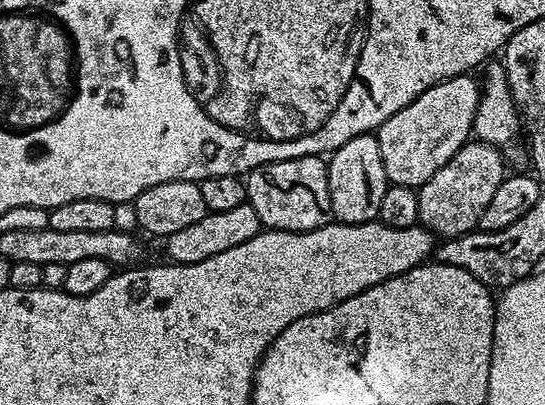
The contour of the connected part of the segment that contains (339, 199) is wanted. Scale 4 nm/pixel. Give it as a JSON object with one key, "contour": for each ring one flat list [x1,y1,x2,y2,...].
{"contour":[[377,134,352,137,328,159,328,189,332,197,332,216,339,223,372,223,378,219,380,200,388,186,384,160,380,157]]}

